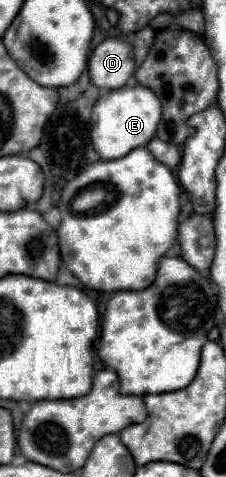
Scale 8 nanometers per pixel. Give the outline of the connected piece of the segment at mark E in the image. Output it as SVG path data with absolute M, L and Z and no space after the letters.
M125 85L121 89L109 91L93 107L91 115L91 145L101 159L117 159L125 153L145 147L157 133L161 121L161 103L157 95L143 85Z

